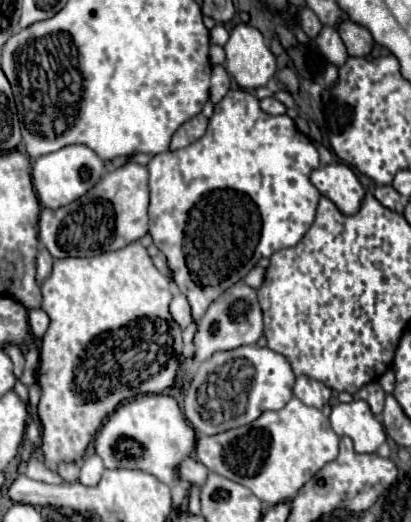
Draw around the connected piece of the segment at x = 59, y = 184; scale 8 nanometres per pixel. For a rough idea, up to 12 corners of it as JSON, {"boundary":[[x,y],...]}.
{"boundary":[[82,144],[40,156],[32,184],[42,208],[94,188],[104,160]]}

